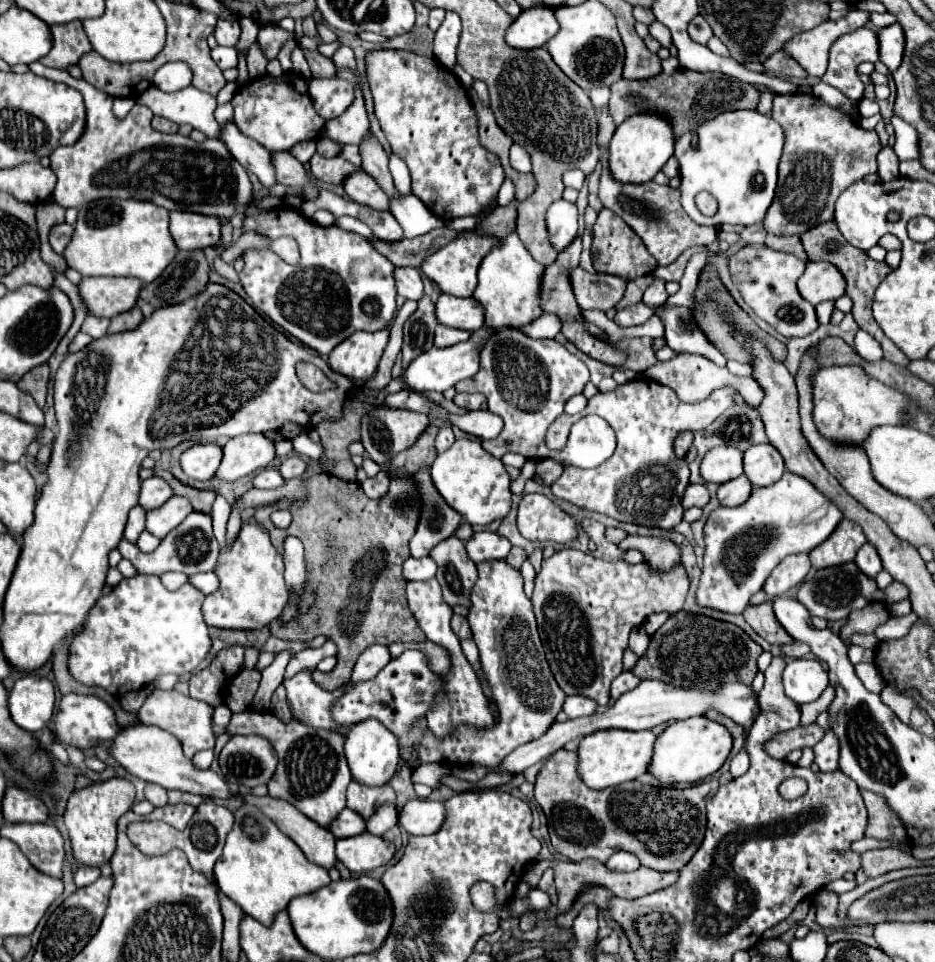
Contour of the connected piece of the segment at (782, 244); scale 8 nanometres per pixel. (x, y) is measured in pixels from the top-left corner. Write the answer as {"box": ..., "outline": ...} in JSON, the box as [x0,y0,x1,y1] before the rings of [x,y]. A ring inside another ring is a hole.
{"box":[765,234,808,261],"outline":[[[768,234],[765,240],[765,245],[770,249],[778,249],[778,251],[794,253],[796,257],[808,261],[808,257],[804,255],[804,249],[802,249],[802,243],[800,243],[800,237],[798,235],[778,236]]]}

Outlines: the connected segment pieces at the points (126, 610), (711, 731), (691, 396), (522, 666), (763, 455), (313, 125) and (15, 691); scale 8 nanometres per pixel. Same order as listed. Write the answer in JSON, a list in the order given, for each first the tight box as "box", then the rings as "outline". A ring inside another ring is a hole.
[{"box":[70,575,212,697],"outline":[[[134,575],[130,579],[122,579],[110,595],[100,597],[98,603],[92,607],[84,623],[84,631],[72,637],[70,673],[76,675],[76,681],[88,687],[102,687],[114,697],[122,697],[128,691],[142,689],[148,681],[156,679],[158,675],[184,675],[194,671],[212,645],[208,627],[204,625],[204,617],[200,611],[202,601],[204,595],[196,591],[190,583],[186,583],[178,591],[168,591],[158,577]]]},{"box":[650,717,732,783],"outline":[[[692,717],[692,719],[682,719],[672,723],[658,739],[654,745],[654,757],[650,771],[656,779],[662,779],[666,783],[694,783],[700,781],[712,773],[716,773],[728,753],[732,749],[732,735],[730,731],[708,719],[708,717]]]},{"box":[644,355,764,405],"outline":[[[676,355],[674,359],[670,361],[658,361],[656,365],[648,367],[644,371],[644,377],[646,379],[652,379],[652,381],[658,381],[658,383],[664,383],[668,387],[672,387],[676,391],[676,395],[682,399],[682,401],[688,401],[688,403],[696,403],[696,401],[704,401],[712,391],[728,385],[728,387],[734,387],[748,405],[760,405],[760,397],[764,397],[764,393],[760,393],[760,387],[756,385],[756,381],[752,381],[752,377],[738,377],[738,375],[732,375],[726,367],[718,367],[714,361],[702,357],[702,355],[688,355],[688,357],[680,357]]]},{"box":[410,561,566,769],"outline":[[[486,561],[484,565],[478,565],[478,581],[470,593],[468,623],[472,639],[480,651],[482,673],[492,691],[496,719],[490,727],[456,725],[446,739],[438,739],[426,731],[422,743],[416,745],[418,757],[410,761],[410,769],[420,767],[422,763],[444,761],[496,769],[516,747],[540,739],[562,711],[566,693],[558,687],[544,659],[532,603],[524,595],[518,569],[510,567],[506,561]]]},{"box":[744,443,784,487],"outline":[[[770,443],[756,445],[744,453],[744,473],[754,487],[776,483],[784,471],[784,459]]]},{"box":[232,73,324,151],"outline":[[[282,73],[278,79],[264,75],[242,87],[232,97],[234,121],[238,129],[264,145],[268,151],[290,151],[300,141],[318,139],[324,129],[324,119],[312,109],[308,81],[298,73]]]},{"box":[10,675,54,733],"outline":[[[26,675],[20,677],[10,691],[10,715],[12,721],[36,733],[44,729],[54,713],[54,685],[46,677]]]}]

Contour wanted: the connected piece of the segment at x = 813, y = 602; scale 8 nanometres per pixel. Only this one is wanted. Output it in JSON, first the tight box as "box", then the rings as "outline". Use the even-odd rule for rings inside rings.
{"box":[796,563,876,621],"outline":[[[844,563],[844,565],[826,567],[826,569],[816,571],[814,577],[806,579],[800,585],[796,599],[808,609],[810,615],[822,617],[826,621],[838,621],[838,619],[846,619],[850,611],[866,607],[872,601],[874,591],[876,591],[874,579],[864,577],[864,573],[860,573],[860,569],[856,569],[854,563]]]}

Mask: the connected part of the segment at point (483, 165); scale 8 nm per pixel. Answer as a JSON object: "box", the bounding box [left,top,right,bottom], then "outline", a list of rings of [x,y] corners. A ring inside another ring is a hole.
{"box":[366,51,504,219],"outline":[[[372,51],[366,57],[366,65],[376,117],[392,151],[402,157],[410,169],[412,193],[440,219],[476,217],[488,211],[496,203],[500,185],[504,183],[504,169],[500,159],[480,145],[476,111],[456,75],[442,67],[440,61],[434,61],[434,57],[404,51]]]}

